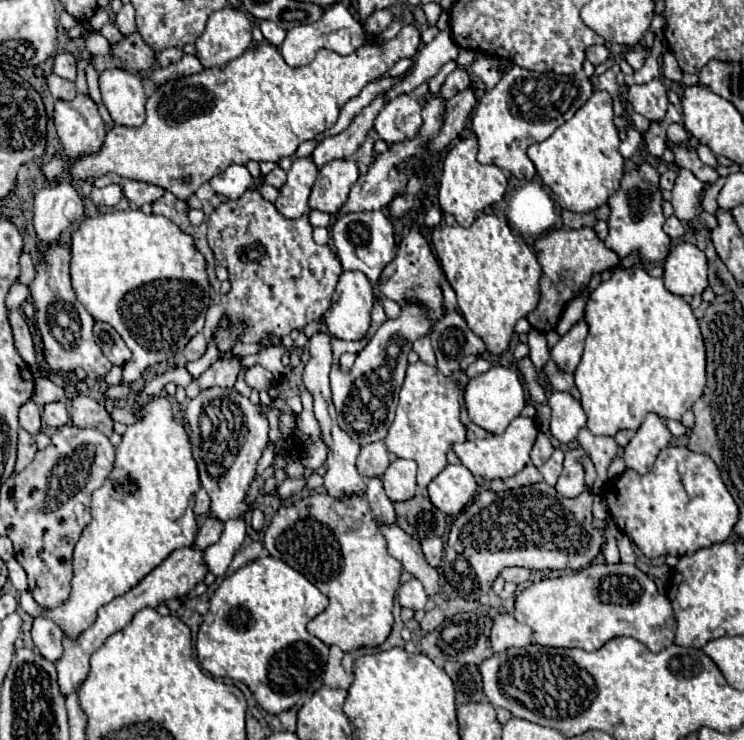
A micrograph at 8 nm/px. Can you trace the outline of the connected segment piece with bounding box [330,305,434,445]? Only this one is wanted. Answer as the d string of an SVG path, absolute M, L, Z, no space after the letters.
M406 305L402 307L402 315L398 319L386 319L378 327L378 331L370 337L368 345L356 353L354 365L348 373L344 373L338 363L334 363L330 371L330 387L332 387L332 401L338 411L338 425L356 443L368 445L374 441L382 441L386 437L388 427L392 425L394 419L400 387L404 383L404 373L408 367L408 353L412 349L412 343L418 337L432 333L432 329L434 321L428 319L422 307Z

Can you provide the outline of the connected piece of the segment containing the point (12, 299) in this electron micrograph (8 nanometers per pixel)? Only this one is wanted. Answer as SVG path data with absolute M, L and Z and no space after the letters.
M16 283L12 289L10 289L10 293L8 293L8 297L6 297L6 306L8 309L18 309L26 299L30 297L30 291L28 291L28 285L24 285L24 283Z

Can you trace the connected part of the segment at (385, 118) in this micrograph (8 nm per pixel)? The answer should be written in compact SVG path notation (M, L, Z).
M398 95L382 107L374 121L374 129L388 145L414 139L422 127L422 105L410 95Z

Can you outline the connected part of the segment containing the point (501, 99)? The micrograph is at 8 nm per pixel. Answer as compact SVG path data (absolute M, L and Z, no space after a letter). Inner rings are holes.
M514 65L502 75L500 83L486 91L474 109L472 129L478 139L478 163L498 165L518 179L530 181L536 175L534 163L528 159L526 149L530 143L540 143L548 139L562 123L572 119L576 109L580 109L592 95L594 85L584 75L556 75L556 73L536 73Z

